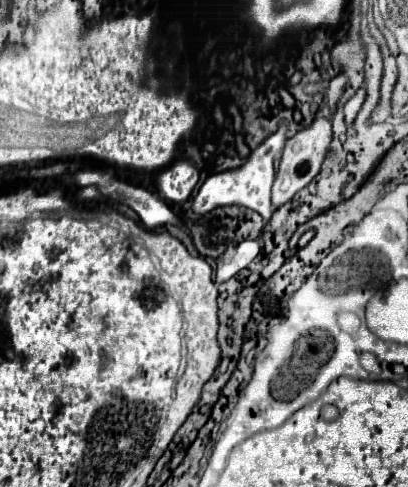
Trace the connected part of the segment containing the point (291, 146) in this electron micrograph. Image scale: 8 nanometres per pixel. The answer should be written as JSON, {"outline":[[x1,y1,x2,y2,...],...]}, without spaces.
{"outline":[[317,116,313,120,313,124,305,130,299,130,293,138,287,140,285,148,283,148,283,156,281,156,281,164,273,182,273,190,271,190,271,204,277,210,279,206,283,206,285,202,289,202,301,188,305,188,321,170,321,162,327,154,327,148,331,144,331,122,327,118]]}

